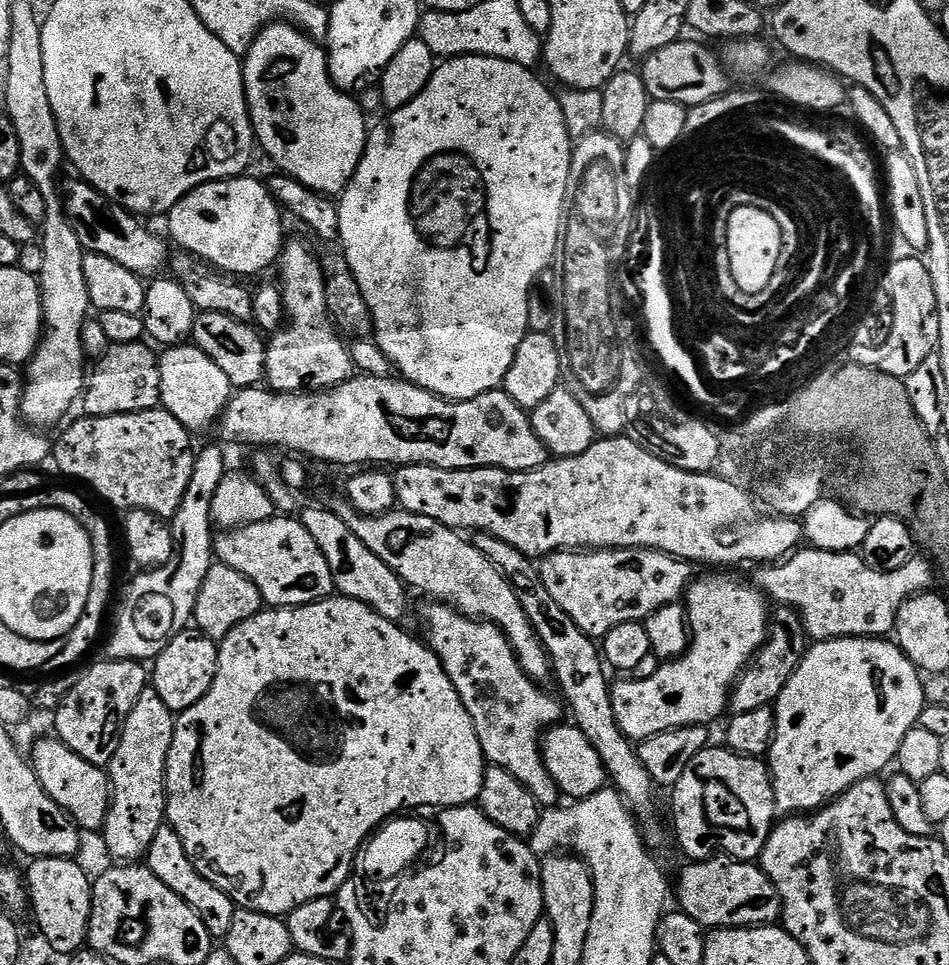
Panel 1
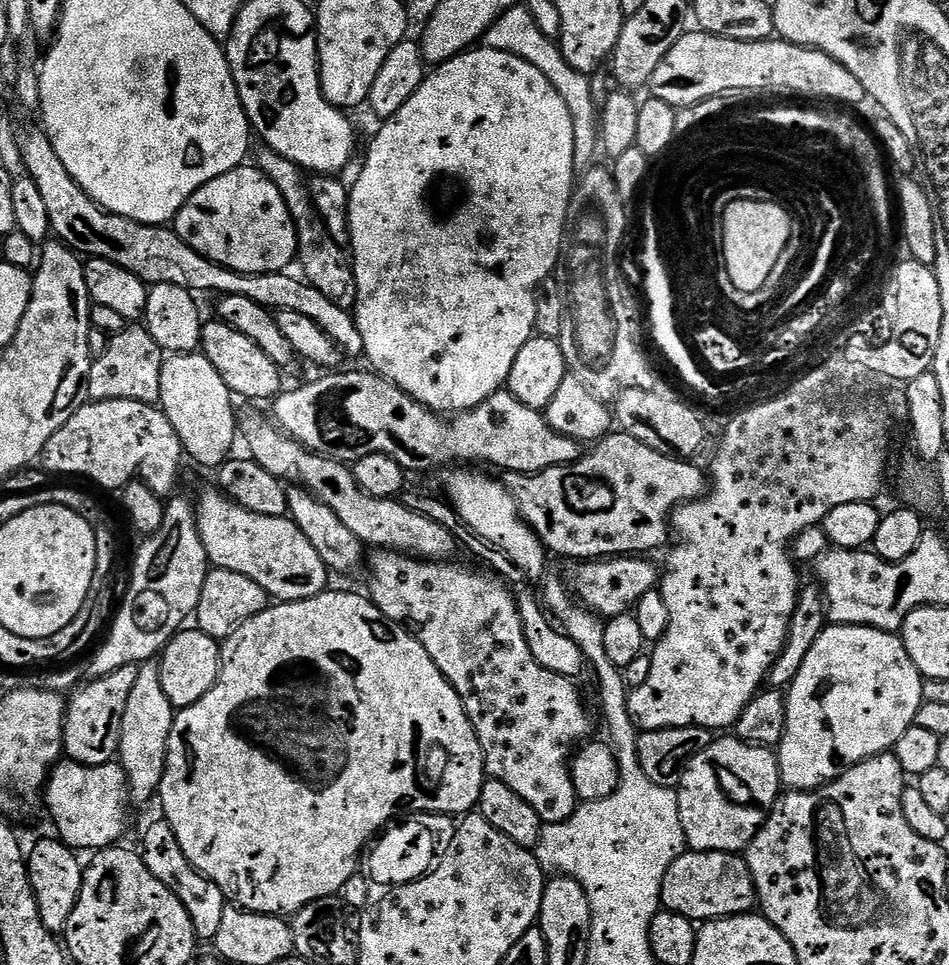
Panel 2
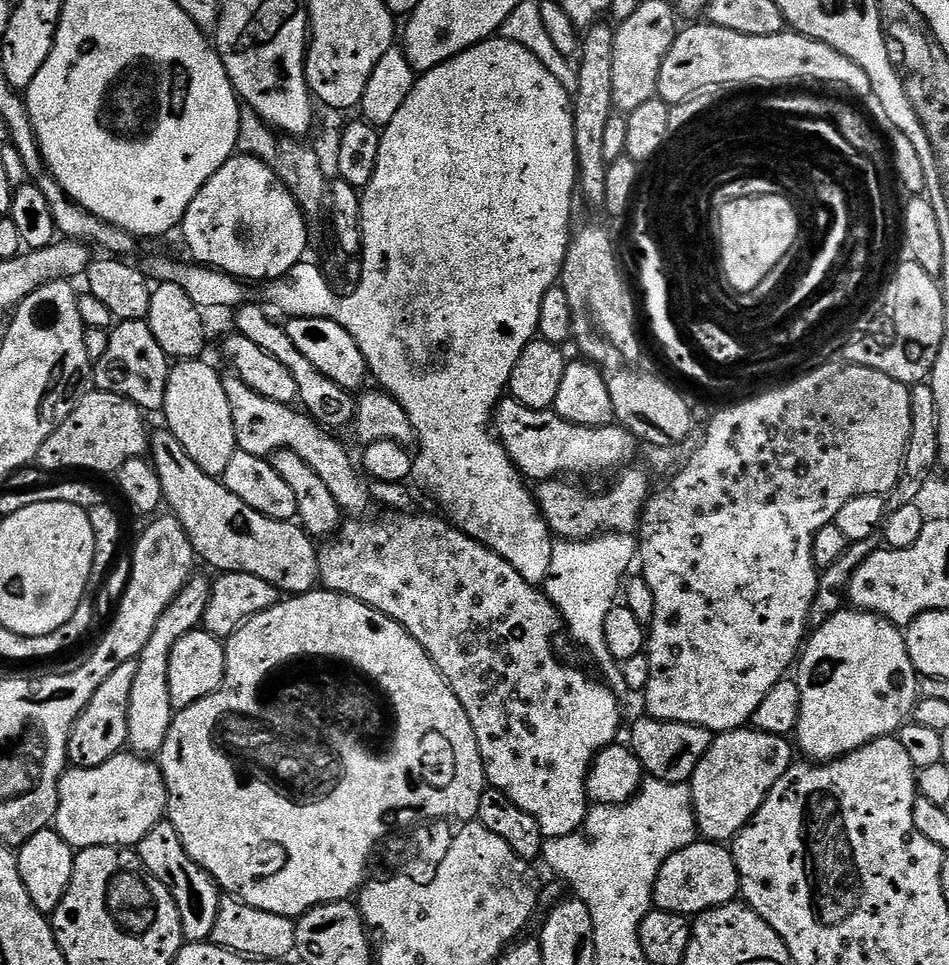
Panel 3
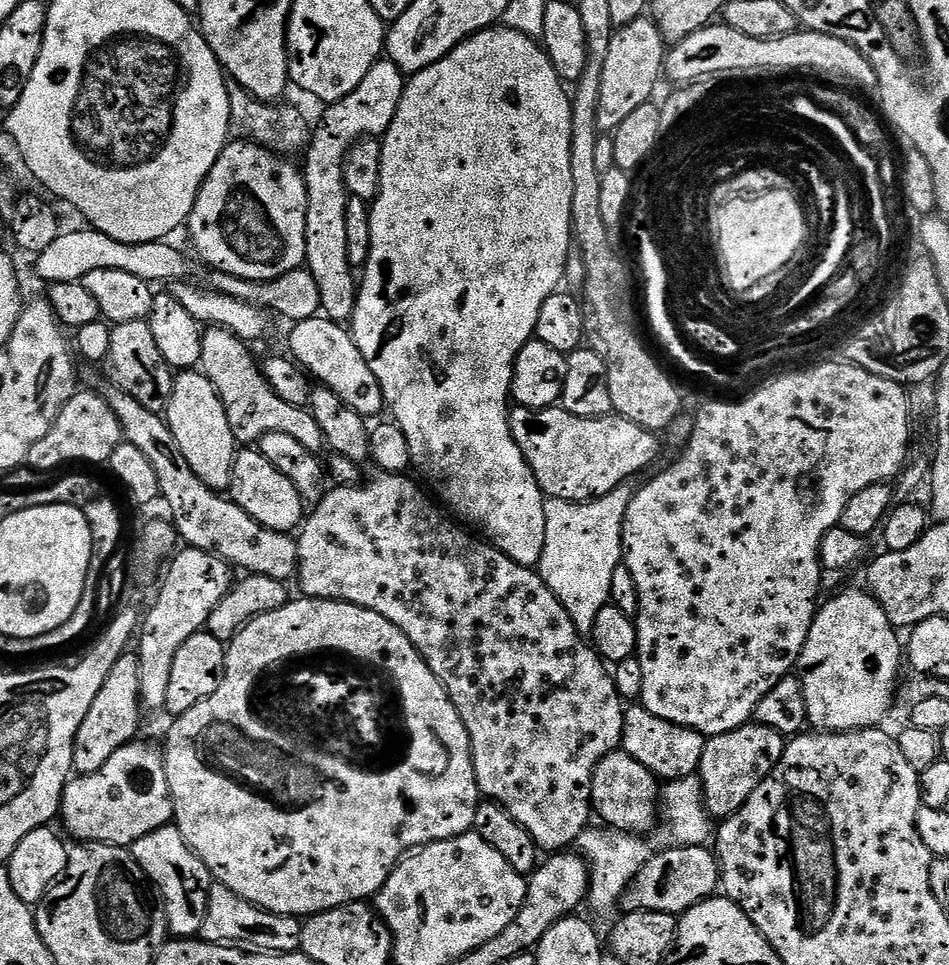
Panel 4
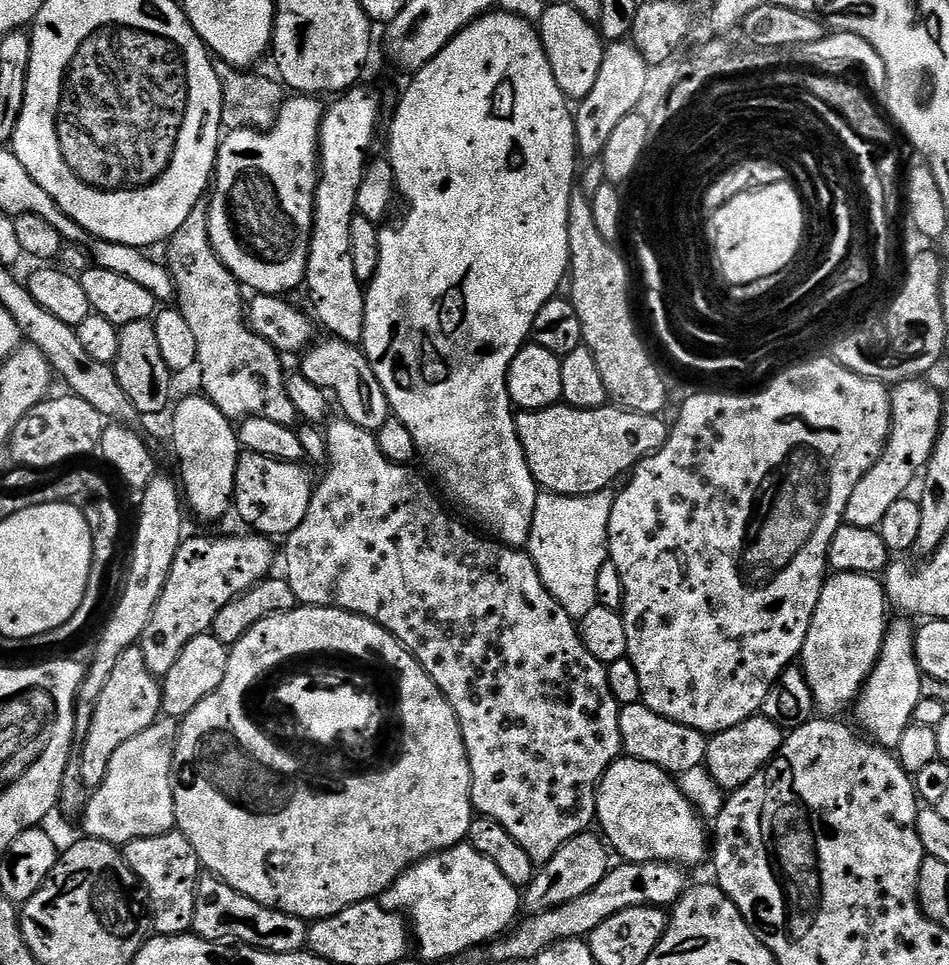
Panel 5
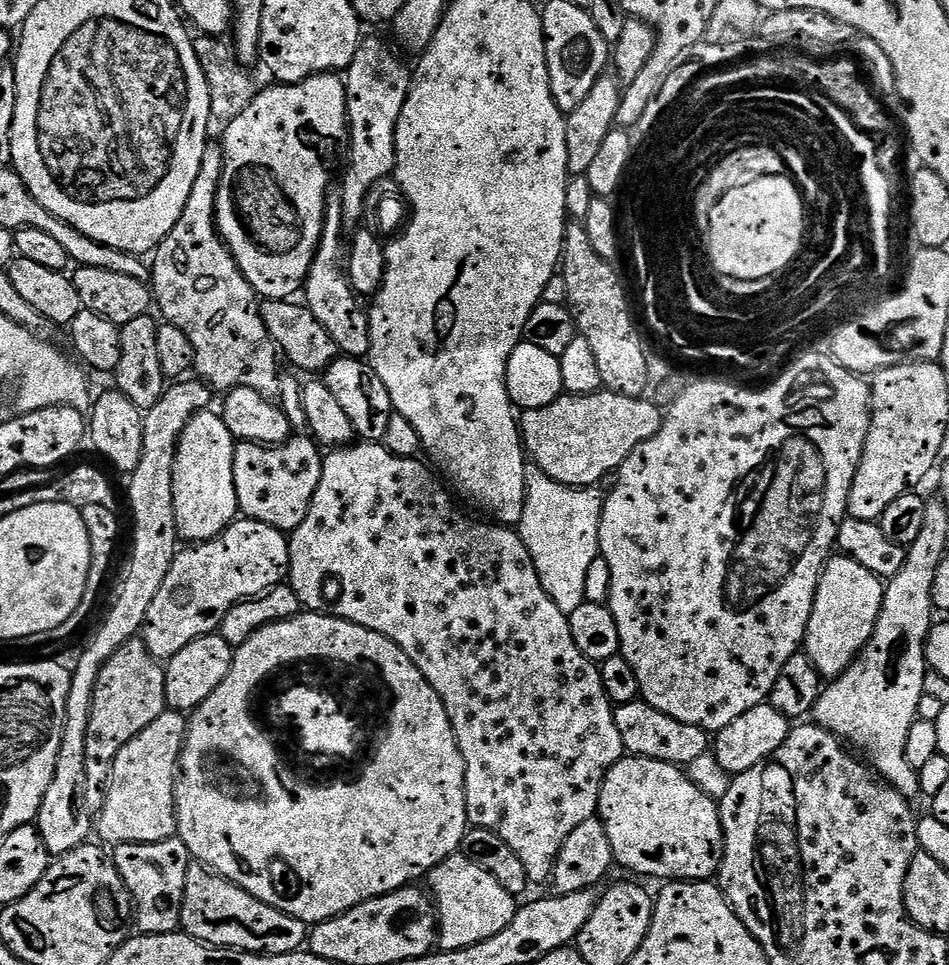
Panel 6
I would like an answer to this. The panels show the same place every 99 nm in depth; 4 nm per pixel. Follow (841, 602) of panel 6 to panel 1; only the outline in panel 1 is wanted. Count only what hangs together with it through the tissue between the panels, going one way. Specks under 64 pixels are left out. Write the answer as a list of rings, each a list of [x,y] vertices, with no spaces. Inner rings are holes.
[[[840,636],[837,640],[821,640],[809,647],[808,653],[800,659],[800,664],[794,670],[790,682],[782,690],[774,705],[776,714],[776,737],[766,757],[766,763],[772,773],[772,785],[776,795],[776,810],[781,817],[787,818],[793,814],[807,814],[832,803],[850,786],[863,780],[870,780],[881,775],[880,771],[896,760],[898,750],[902,746],[902,738],[909,730],[917,727],[920,715],[924,709],[924,680],[916,665],[910,662],[900,645],[888,638],[873,638],[871,636]]]

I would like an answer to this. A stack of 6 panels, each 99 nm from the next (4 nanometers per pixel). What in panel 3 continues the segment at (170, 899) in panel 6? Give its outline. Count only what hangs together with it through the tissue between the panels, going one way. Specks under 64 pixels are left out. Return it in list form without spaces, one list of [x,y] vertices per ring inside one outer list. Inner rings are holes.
[[[167,822],[156,824],[154,830],[150,830],[146,838],[142,838],[142,842],[138,845],[138,855],[148,875],[158,878],[158,882],[162,882],[166,890],[170,890],[174,898],[174,906],[178,906],[178,914],[182,918],[185,941],[207,941],[218,918],[222,892],[212,875],[205,868],[194,863],[190,854],[186,854],[182,846],[182,838],[178,838],[178,830],[174,830],[174,826]]]

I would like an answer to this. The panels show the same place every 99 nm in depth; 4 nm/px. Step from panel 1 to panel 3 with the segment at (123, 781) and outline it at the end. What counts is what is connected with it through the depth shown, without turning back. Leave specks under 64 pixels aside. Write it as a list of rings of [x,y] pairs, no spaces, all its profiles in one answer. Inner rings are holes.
[[[193,575],[188,585],[166,606],[166,614],[158,618],[158,626],[154,626],[154,634],[150,634],[150,642],[142,650],[136,660],[138,674],[134,674],[134,687],[130,689],[130,710],[128,711],[128,743],[133,753],[145,758],[155,757],[162,750],[166,738],[170,734],[174,709],[170,702],[170,650],[174,650],[178,638],[187,632],[197,631],[201,627],[206,614],[206,602],[212,593],[209,577]]]

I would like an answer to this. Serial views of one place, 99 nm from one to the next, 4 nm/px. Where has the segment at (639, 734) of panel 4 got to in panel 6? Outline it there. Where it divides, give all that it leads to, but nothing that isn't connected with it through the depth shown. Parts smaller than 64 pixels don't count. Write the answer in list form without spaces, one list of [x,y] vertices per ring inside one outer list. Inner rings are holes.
[[[633,702],[619,705],[615,713],[618,734],[622,734],[622,742],[627,755],[645,756],[677,766],[690,765],[709,755],[709,733],[698,726],[678,722],[678,718],[670,718],[670,714],[662,714],[662,710],[654,710],[654,706],[643,702]]]

